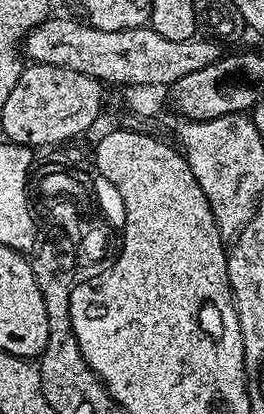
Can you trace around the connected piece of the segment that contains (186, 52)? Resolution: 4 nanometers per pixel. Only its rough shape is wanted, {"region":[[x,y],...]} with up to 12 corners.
{"region":[[51,16],[24,39],[40,66],[169,88],[217,62],[206,36],[101,30]]}

